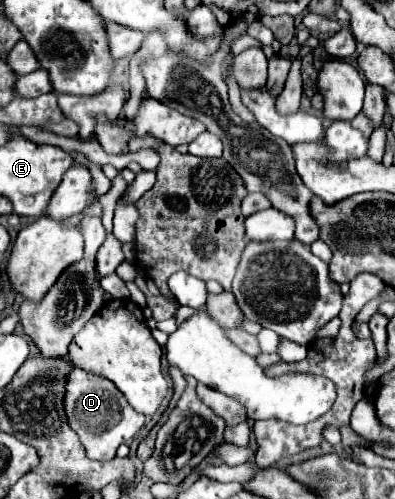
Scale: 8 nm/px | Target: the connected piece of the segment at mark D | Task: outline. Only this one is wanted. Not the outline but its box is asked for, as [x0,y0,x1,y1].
[63,368,145,462]

